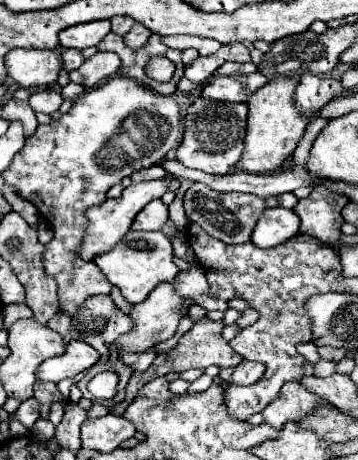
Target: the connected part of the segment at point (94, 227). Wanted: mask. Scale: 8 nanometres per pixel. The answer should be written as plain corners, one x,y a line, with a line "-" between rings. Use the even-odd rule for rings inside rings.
158,179
158,181
144,181
144,183
132,183
130,187
124,189
120,199
106,199
104,205
96,205
90,207
84,215
88,219
88,231
84,235
84,243
80,249
80,257
84,261
92,261
96,253
102,251
110,251
132,227
134,217
144,209
144,205
148,205
152,199
158,199
166,193
170,181
168,179

